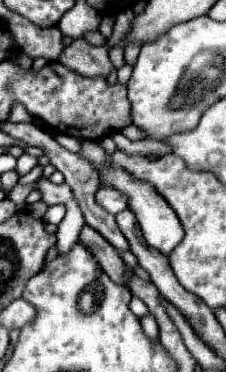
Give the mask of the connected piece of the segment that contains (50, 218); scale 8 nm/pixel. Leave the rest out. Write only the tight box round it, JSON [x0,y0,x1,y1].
[44,204,64,224]

